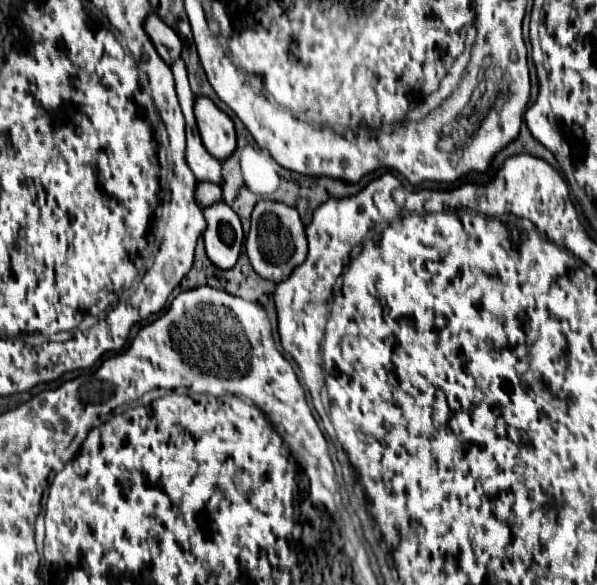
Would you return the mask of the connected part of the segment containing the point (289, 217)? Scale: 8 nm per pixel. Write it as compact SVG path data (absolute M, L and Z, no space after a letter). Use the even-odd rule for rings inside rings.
M258 201L252 211L252 227L246 239L246 253L254 271L274 283L288 279L294 267L304 263L308 251L304 225L298 217L298 211L276 201Z

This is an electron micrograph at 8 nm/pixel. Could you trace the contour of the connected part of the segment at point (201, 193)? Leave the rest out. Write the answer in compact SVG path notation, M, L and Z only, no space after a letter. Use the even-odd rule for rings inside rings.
M196 183L194 199L196 199L196 205L200 209L220 201L220 185L216 185L216 183Z

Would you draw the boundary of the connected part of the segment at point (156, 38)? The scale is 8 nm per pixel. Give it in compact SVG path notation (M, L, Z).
M148 15L144 21L144 31L148 33L154 49L164 59L164 63L174 63L174 59L180 59L180 39L178 35L156 15Z

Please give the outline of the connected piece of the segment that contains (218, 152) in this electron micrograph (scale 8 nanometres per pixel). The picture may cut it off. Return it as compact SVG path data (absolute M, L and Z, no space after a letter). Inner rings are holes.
M196 97L194 117L206 151L224 161L224 155L232 155L236 149L234 123L226 113L222 113L208 97Z

